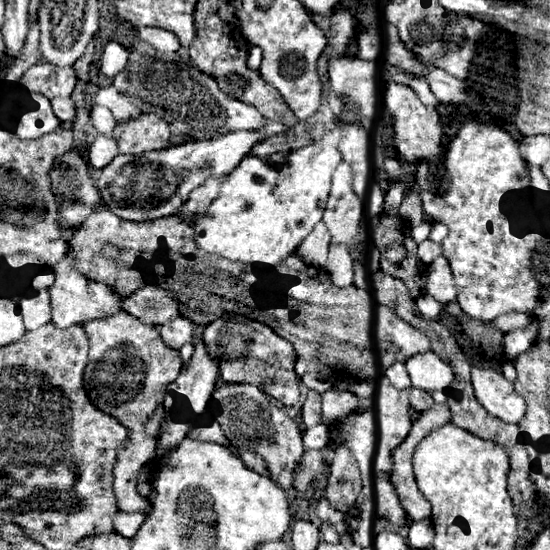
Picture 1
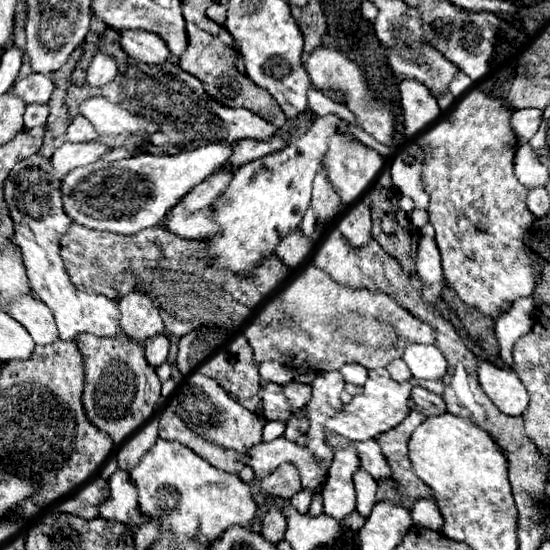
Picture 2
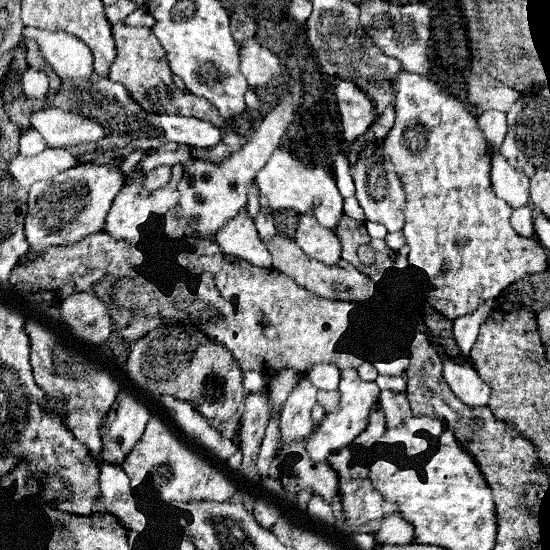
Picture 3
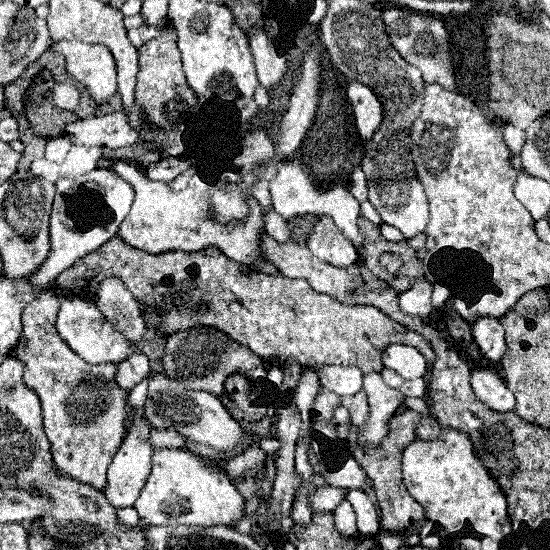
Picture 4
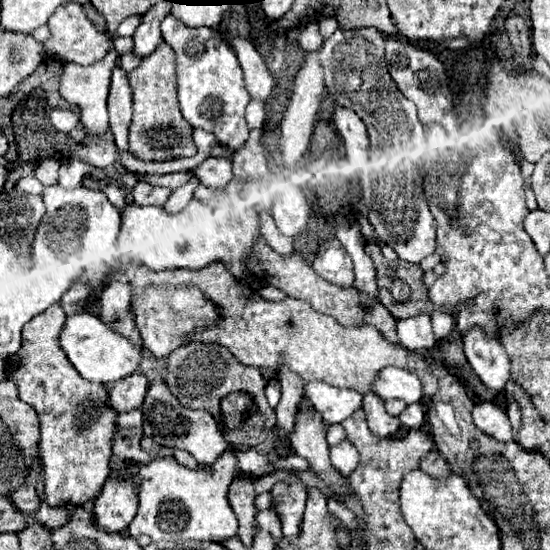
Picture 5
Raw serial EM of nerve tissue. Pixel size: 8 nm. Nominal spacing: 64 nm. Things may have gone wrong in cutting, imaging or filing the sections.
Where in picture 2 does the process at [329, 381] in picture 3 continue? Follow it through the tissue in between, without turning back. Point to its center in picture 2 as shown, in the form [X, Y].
[356, 373]

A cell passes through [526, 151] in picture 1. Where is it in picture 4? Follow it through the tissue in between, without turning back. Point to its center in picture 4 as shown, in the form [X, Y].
[515, 138]

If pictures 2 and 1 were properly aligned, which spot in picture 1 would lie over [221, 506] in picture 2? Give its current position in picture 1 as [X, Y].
[251, 506]

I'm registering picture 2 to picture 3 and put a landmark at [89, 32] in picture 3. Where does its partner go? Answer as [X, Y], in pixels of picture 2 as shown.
[162, 24]

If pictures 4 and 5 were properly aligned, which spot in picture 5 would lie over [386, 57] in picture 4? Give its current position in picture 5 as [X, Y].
[380, 87]

